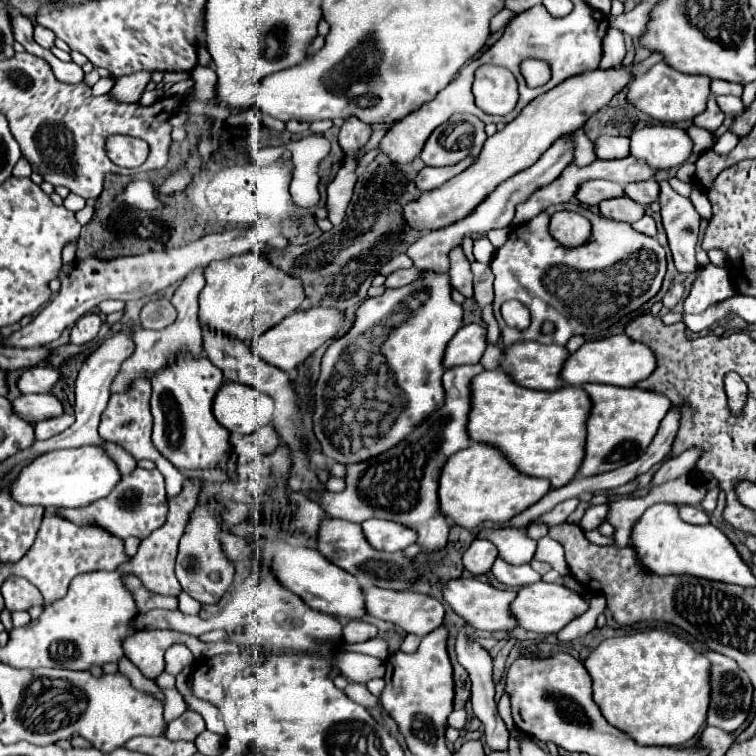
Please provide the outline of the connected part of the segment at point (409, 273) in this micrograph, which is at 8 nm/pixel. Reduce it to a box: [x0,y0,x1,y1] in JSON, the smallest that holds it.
[385,267,421,287]

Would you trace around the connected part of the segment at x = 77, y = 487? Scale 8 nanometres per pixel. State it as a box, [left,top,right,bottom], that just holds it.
[11,445,121,507]

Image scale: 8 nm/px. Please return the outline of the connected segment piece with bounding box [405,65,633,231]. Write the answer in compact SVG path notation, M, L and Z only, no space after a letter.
M625 65L613 69L593 69L569 77L557 87L549 89L545 95L539 95L523 109L517 119L513 119L509 125L505 125L505 129L497 131L485 141L481 155L469 169L449 179L441 187L425 191L417 201L405 205L405 219L409 219L409 223L417 231L433 231L451 225L461 217L467 217L473 207L479 205L481 199L485 199L499 183L519 173L521 169L531 167L561 135L581 129L585 121L601 107L605 107L617 93L621 93L623 87L631 83L631 79L633 73Z

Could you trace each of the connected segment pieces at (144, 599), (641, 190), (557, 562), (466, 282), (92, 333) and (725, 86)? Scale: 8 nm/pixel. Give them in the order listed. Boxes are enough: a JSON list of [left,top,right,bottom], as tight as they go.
[[123,575,177,613],[625,181,659,205],[534,536,569,577],[449,247,473,299],[69,313,101,345],[711,81,743,97]]

